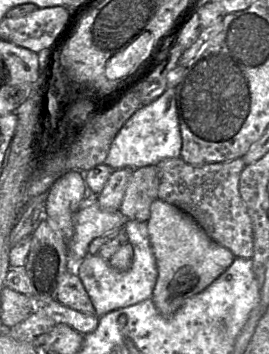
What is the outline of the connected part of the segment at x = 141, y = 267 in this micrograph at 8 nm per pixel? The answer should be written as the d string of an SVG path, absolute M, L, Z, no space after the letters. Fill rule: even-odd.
M127 221L123 228L134 249L133 263L129 270L116 270L109 261L104 260L100 255L91 255L89 251L76 268L76 274L81 279L98 317L151 299L156 285L158 269L149 239L147 222Z

